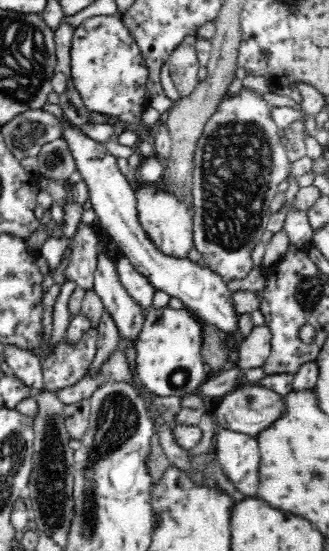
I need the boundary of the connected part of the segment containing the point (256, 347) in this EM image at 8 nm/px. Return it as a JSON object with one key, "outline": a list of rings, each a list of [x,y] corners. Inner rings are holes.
{"outline":[[[263,324],[254,327],[240,344],[240,358],[237,366],[243,368],[260,368],[270,355],[271,334]]]}

